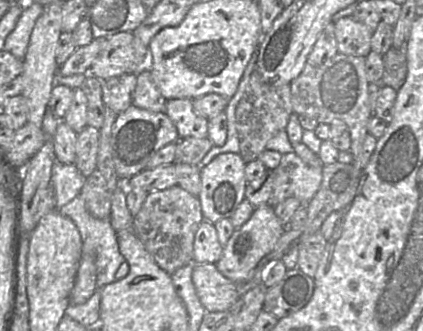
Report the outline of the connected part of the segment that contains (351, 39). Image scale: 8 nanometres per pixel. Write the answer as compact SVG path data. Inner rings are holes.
M344 17L335 24L335 37L338 52L351 56L366 57L371 51L373 32L363 23L352 17Z

